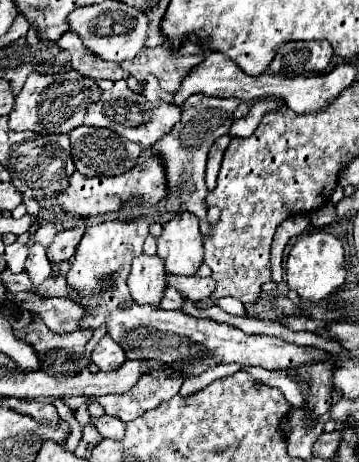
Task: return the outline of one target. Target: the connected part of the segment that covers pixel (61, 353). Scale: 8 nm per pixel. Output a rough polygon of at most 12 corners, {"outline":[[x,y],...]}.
{"outline":[[31,322],[23,342],[51,376],[75,376],[89,366],[93,330],[51,332]]}

